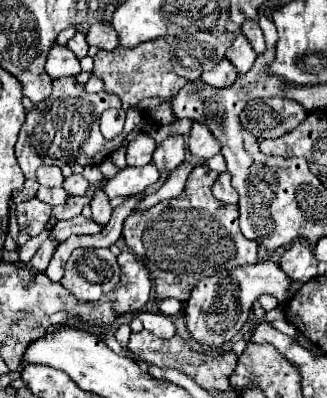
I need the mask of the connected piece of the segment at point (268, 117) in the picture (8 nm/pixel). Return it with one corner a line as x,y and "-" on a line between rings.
252,98
240,114
242,126
256,138
280,138
304,122
308,110
288,98

